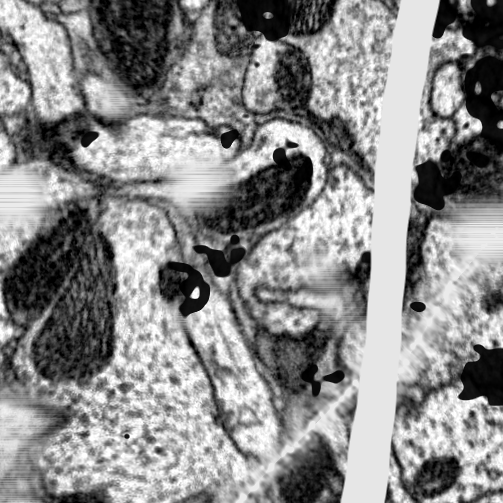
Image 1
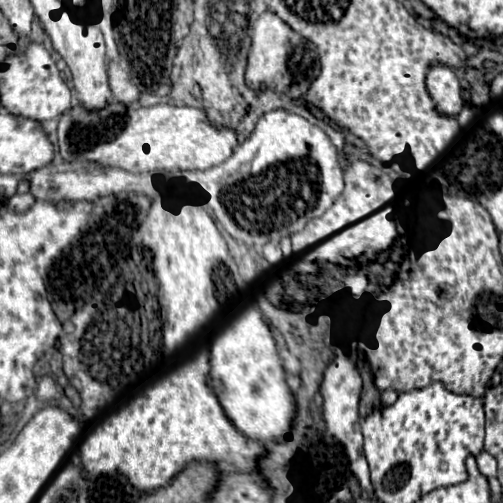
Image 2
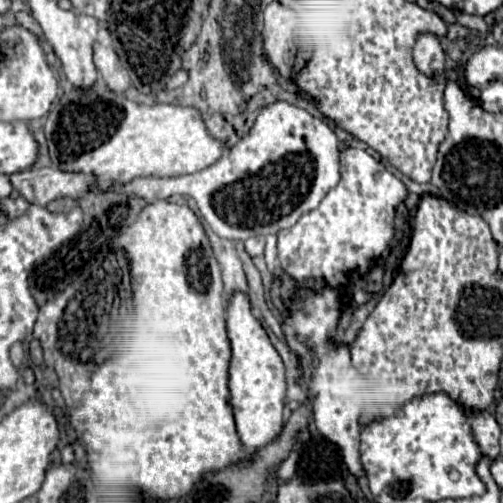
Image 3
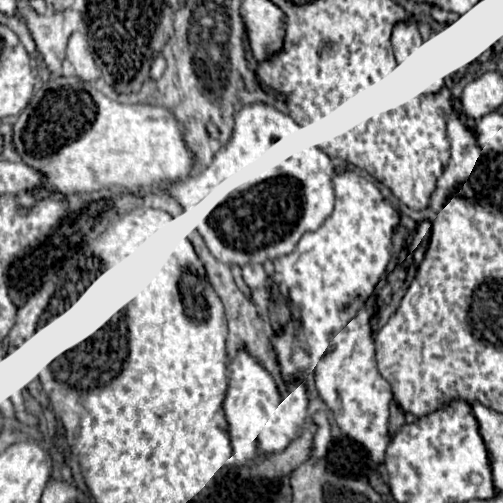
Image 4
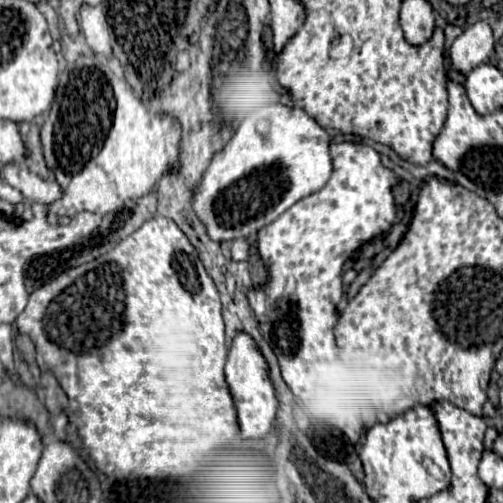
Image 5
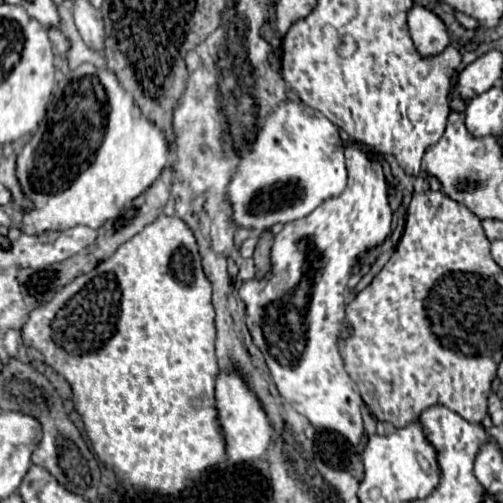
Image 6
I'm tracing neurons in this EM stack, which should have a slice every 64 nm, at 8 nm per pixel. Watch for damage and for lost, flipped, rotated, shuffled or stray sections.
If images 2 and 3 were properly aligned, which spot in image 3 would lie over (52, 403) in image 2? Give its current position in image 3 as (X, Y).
(35, 388)

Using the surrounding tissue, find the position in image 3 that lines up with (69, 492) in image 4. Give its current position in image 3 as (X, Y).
(68, 461)

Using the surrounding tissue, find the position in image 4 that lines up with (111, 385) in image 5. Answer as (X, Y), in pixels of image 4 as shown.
(108, 419)

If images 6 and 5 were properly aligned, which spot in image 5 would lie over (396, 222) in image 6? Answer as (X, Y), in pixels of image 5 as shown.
(401, 210)

